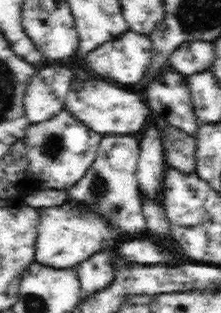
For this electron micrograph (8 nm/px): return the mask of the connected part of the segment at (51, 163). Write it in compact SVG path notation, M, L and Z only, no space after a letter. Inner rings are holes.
M65 106L61 112L49 117L49 120L31 124L23 140L27 146L29 169L37 177L37 185L45 189L65 191L91 168L101 136L77 119Z

